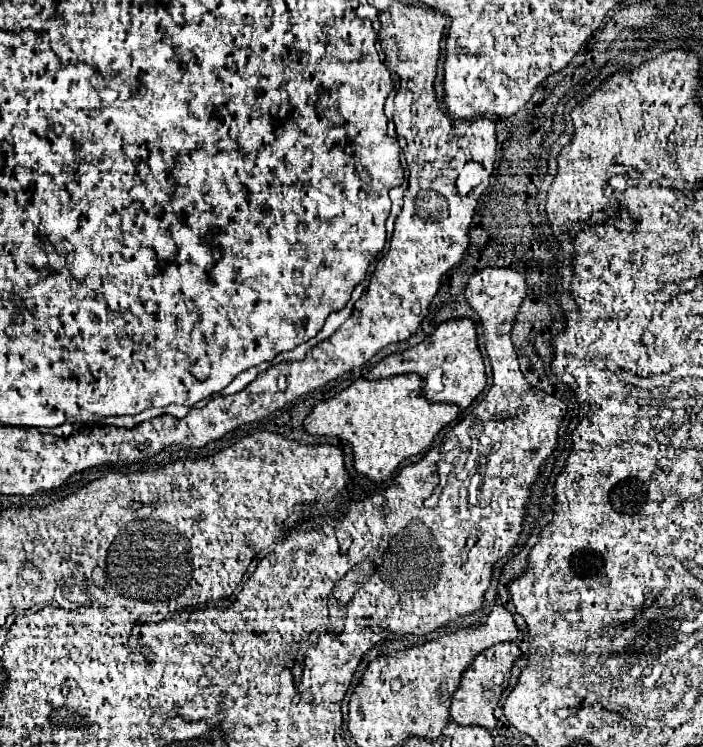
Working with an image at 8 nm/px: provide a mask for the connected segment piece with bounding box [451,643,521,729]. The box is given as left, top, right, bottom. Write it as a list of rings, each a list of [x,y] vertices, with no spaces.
[[[497,643],[495,647],[481,651],[471,661],[471,667],[463,671],[463,679],[455,695],[451,697],[451,719],[457,721],[459,725],[481,725],[481,727],[493,729],[497,723],[493,711],[501,699],[501,691],[507,687],[509,669],[519,655],[521,655],[521,649],[515,643]]]

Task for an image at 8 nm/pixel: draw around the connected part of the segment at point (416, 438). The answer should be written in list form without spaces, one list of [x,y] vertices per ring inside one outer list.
[[[407,373],[377,381],[357,379],[333,399],[317,403],[305,417],[303,427],[309,435],[325,437],[327,423],[327,437],[349,441],[353,449],[355,471],[363,473],[371,483],[381,485],[383,481],[391,479],[395,469],[405,459],[427,449],[441,427],[457,419],[459,411],[461,409],[453,405],[429,403],[421,391],[421,377],[415,373]]]

